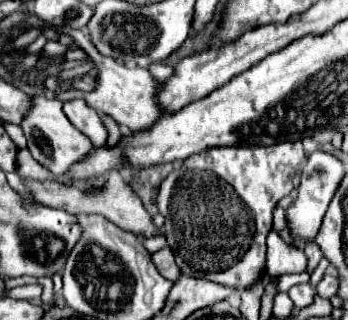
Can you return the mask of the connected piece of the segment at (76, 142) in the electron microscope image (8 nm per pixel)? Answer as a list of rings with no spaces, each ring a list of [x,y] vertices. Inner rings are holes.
[[[34,97],[34,105],[32,105],[30,113],[24,117],[22,129],[28,139],[28,149],[30,149],[32,157],[42,167],[46,167],[56,179],[68,177],[70,167],[80,163],[86,155],[90,155],[94,151],[92,141],[84,133],[78,133],[78,129],[74,129],[74,125],[70,125],[70,121],[64,117],[62,101],[58,101],[58,99],[50,101],[46,97]]]

